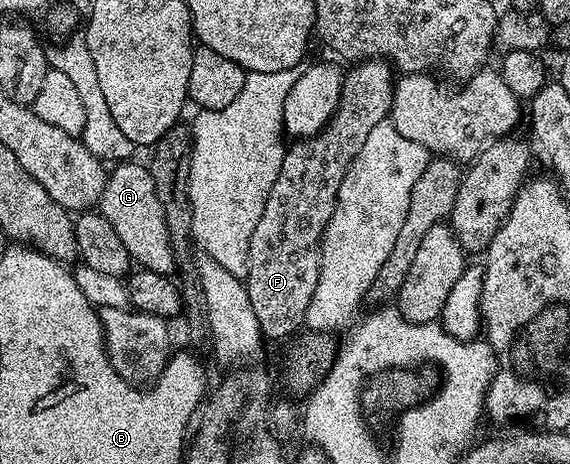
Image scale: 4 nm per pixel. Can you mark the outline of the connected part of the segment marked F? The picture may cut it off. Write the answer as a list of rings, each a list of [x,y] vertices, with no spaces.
[[[368,59],[349,69],[344,73],[338,107],[324,128],[311,139],[293,140],[285,148],[278,179],[262,207],[262,219],[250,235],[246,284],[265,338],[291,338],[305,324],[314,287],[318,287],[320,242],[336,210],[342,179],[370,131],[389,120],[392,111],[394,69],[387,60]]]

